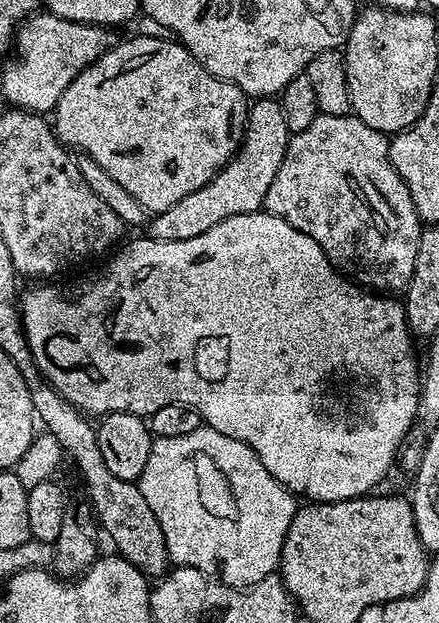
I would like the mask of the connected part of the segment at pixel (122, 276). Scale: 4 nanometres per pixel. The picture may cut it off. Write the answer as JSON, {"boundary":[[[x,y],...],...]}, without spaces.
{"boundary":[[[265,211],[232,215],[232,219],[216,223],[216,227],[204,231],[204,235],[196,235],[196,239],[157,241],[142,235],[135,241],[128,241],[113,254],[115,257],[103,267],[102,273],[83,285],[38,283],[35,289],[27,293],[25,290],[21,294],[22,326],[28,347],[47,385],[51,385],[69,405],[74,405],[86,415],[128,412],[146,419],[152,411],[168,407],[168,403],[192,407],[209,428],[252,447],[260,463],[268,467],[268,475],[275,477],[279,485],[295,495],[303,493],[306,499],[314,503],[364,497],[383,484],[378,471],[378,457],[388,461],[399,460],[400,450],[410,436],[410,430],[415,428],[420,404],[420,361],[414,358],[415,338],[401,300],[390,295],[379,295],[351,281],[335,269],[316,239],[304,235],[304,231],[296,231],[292,223],[284,223],[284,219]]]}

